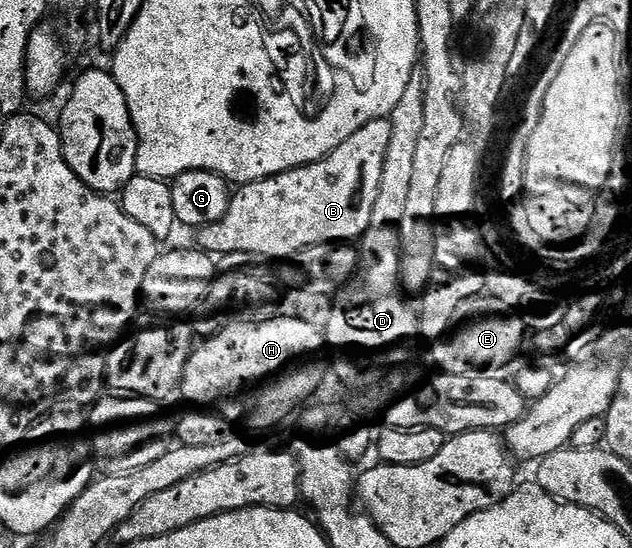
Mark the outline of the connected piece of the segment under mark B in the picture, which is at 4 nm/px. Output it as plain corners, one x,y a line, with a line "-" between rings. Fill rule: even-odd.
389,119
370,120
368,126
356,130
352,138
348,138
348,142
336,146
336,150
332,150
332,154
328,154
323,160
241,185
231,195
228,214
224,214
224,218
220,218
220,222
212,222
197,229
197,247
211,254
246,251
257,258
289,258
310,244
361,241
372,222
372,206
376,206
376,194
380,194
380,170
384,170
388,138
392,138

